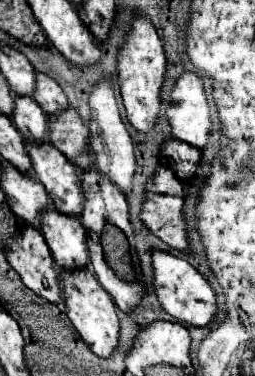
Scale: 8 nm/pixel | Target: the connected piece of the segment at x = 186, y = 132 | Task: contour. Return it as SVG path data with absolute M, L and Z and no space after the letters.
M183 73L175 83L171 101L173 107L167 111L167 119L175 137L197 149L205 149L209 145L213 123L209 117L203 79L195 73Z

